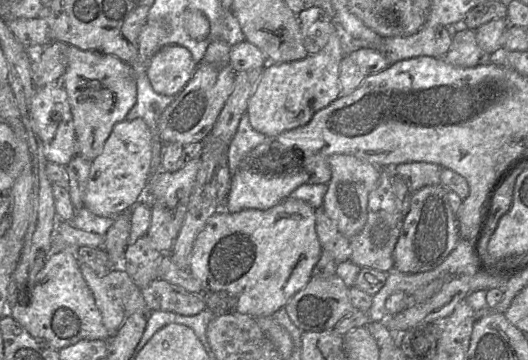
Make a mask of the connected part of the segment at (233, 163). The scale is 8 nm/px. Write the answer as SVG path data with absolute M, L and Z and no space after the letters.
M245 113L238 125L237 131L229 144L227 152L227 165L231 177L235 174L245 156L262 144L266 136L254 130L250 124L249 116Z

